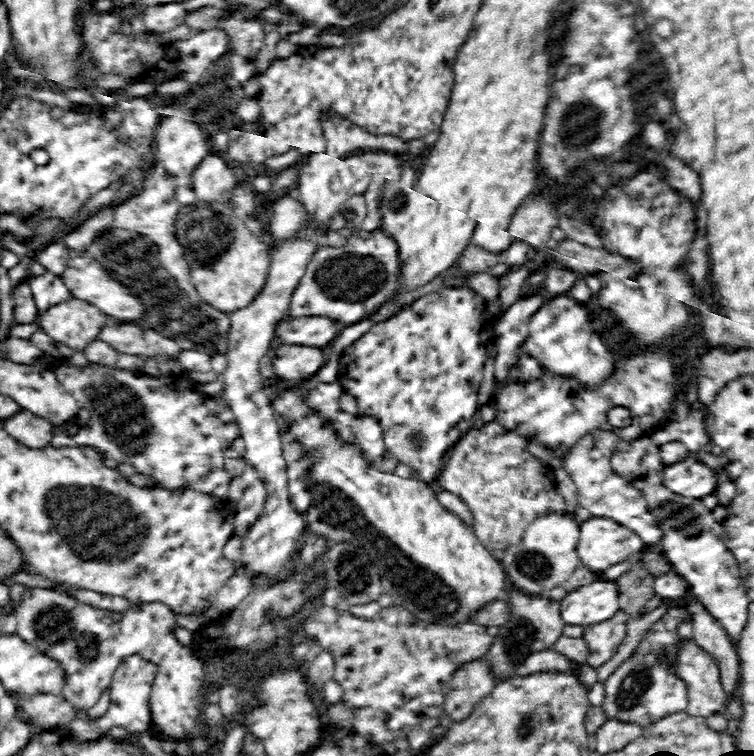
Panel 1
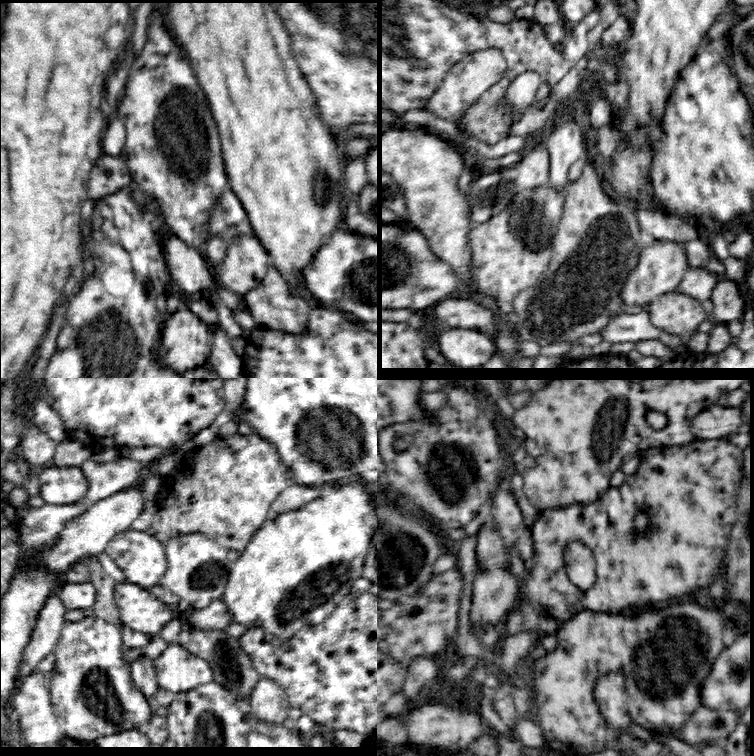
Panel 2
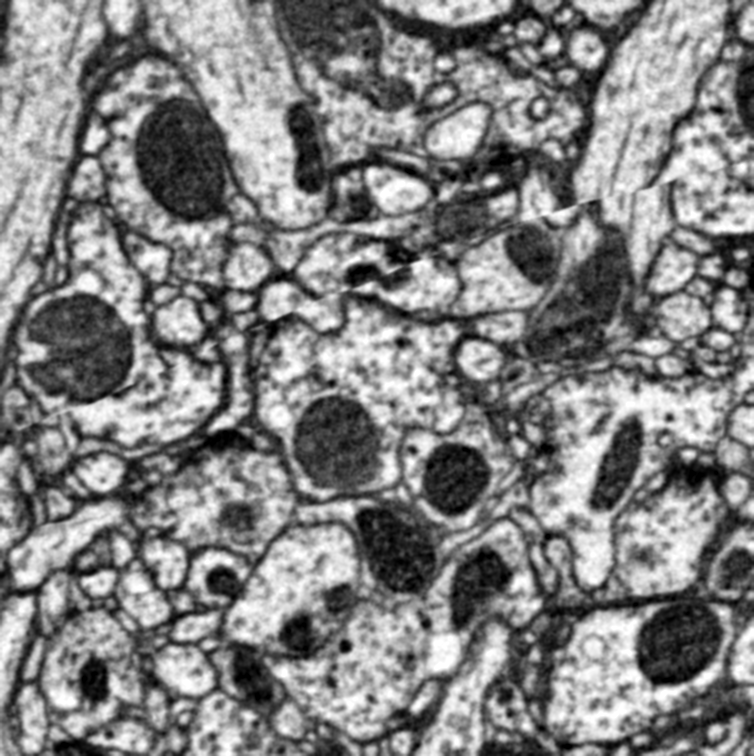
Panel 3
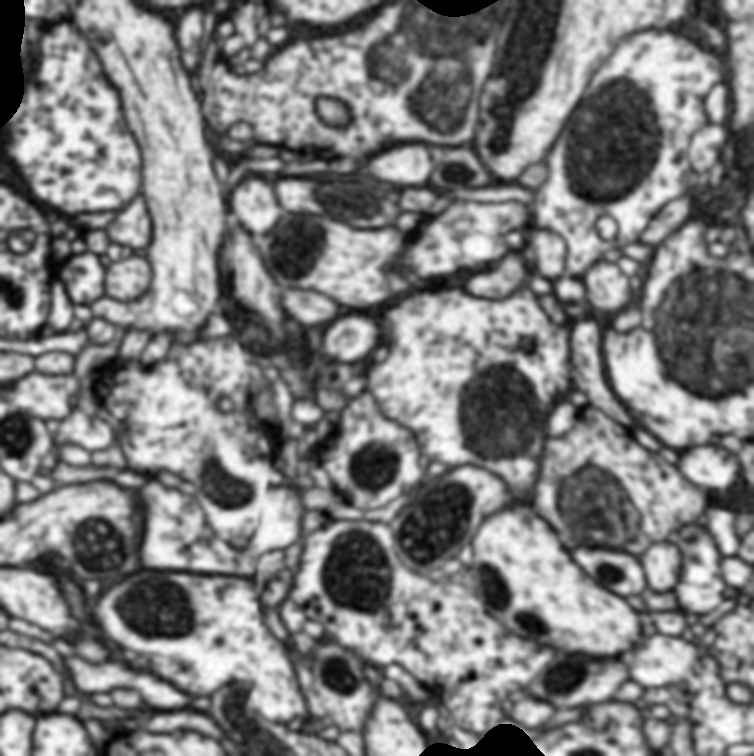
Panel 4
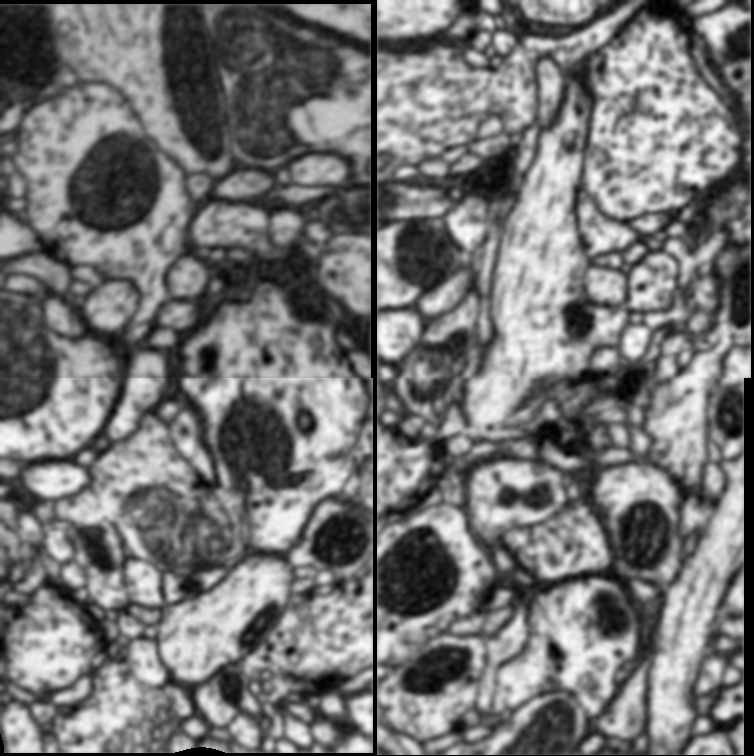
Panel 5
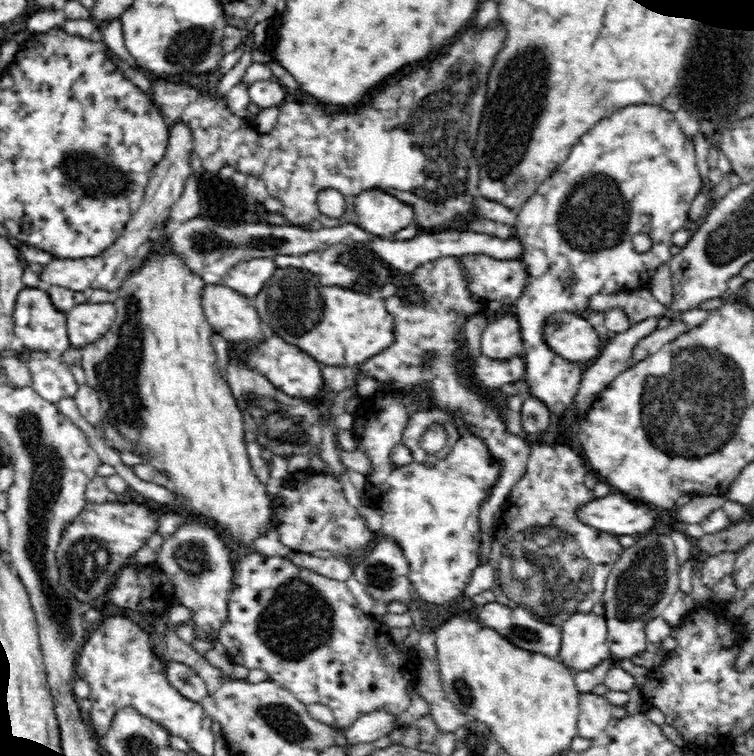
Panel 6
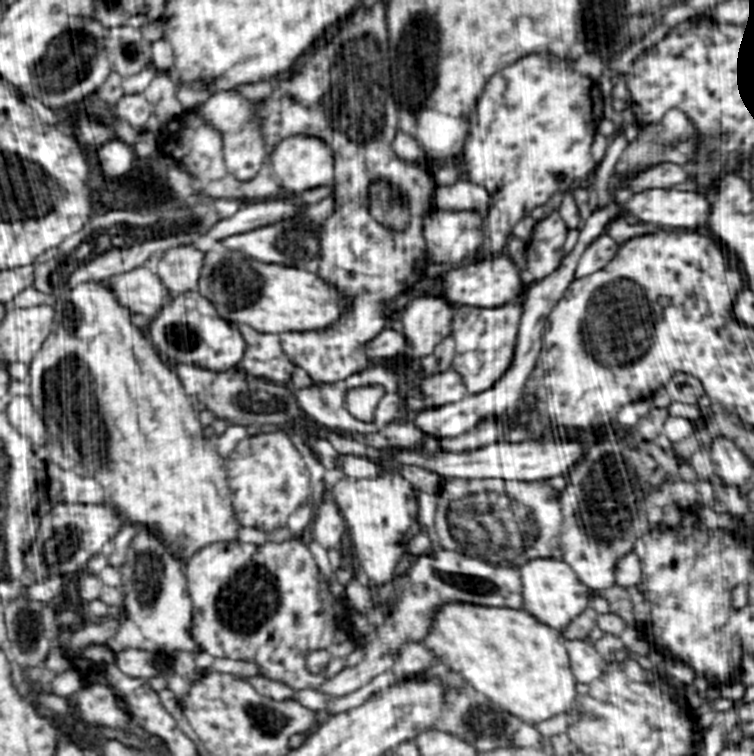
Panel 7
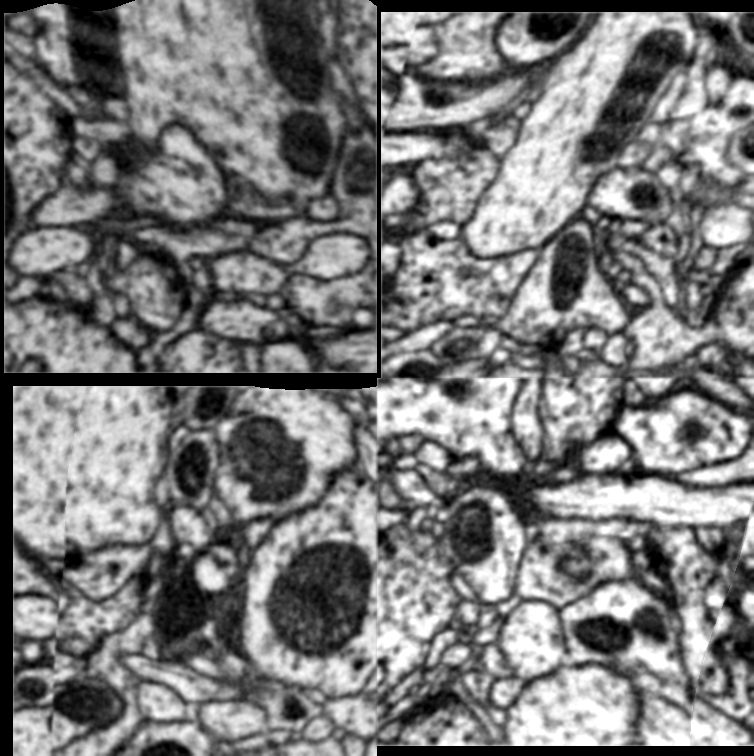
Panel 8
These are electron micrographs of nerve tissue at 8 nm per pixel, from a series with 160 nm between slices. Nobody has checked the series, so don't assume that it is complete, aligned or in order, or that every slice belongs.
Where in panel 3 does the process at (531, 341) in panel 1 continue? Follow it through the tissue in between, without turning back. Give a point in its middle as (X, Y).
(182, 322)

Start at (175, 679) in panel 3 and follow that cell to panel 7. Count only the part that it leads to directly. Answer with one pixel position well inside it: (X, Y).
(584, 660)

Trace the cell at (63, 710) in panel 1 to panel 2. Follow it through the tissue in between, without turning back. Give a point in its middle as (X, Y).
(707, 723)

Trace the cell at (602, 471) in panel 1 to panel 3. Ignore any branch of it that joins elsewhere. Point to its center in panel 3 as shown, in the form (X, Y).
(56, 545)

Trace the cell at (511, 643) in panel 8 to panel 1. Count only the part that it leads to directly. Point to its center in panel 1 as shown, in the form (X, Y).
(603, 545)

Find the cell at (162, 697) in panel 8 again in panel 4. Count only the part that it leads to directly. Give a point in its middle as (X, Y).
(254, 206)

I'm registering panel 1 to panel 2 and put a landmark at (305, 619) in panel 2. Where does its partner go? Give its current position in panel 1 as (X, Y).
(434, 626)

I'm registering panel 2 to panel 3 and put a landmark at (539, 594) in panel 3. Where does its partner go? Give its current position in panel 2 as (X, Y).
(532, 591)

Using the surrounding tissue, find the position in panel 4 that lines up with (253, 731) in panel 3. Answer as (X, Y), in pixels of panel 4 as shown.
(581, 717)

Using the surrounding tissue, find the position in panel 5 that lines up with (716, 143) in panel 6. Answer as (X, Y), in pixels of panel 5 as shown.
(12, 121)

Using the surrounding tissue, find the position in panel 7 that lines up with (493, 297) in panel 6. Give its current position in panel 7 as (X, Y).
(423, 259)

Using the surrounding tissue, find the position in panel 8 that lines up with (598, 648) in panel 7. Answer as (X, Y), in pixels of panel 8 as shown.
(486, 680)

